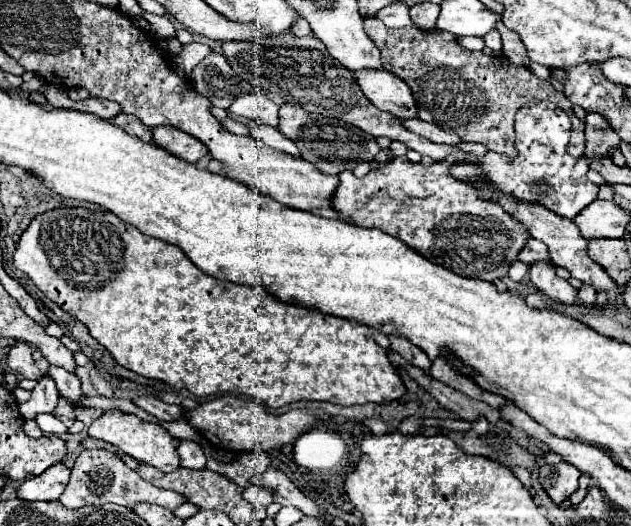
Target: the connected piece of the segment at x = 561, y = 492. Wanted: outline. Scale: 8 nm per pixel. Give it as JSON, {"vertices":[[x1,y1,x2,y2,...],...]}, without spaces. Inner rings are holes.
{"vertices":[[570,463,552,465,548,483,544,483,544,491,556,505,560,505,562,501,568,501,570,495,578,489,578,477,580,471]]}

